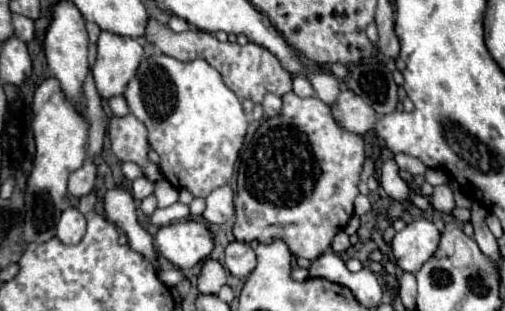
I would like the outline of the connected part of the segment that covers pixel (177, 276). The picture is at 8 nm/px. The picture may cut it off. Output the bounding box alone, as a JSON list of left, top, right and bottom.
[158,267,185,288]

